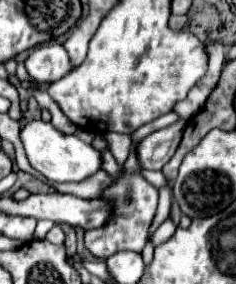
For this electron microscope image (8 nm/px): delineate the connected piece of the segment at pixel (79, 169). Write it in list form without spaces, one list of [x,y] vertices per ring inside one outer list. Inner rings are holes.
[[[30,121],[22,129],[20,139],[24,143],[30,165],[50,181],[80,183],[102,169],[102,153],[100,151],[96,151],[92,145],[80,141],[76,135],[64,135],[64,133],[56,131],[50,123]]]

